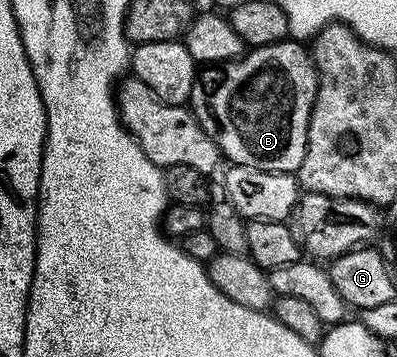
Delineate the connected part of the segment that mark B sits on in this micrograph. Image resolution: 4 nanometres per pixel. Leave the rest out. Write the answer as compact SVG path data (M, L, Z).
M283 41L273 43L272 45L264 45L263 47L252 47L229 63L206 65L197 72L194 84L192 85L192 93L190 94L188 106L190 110L193 111L196 121L202 126L204 131L208 133L208 137L212 137L212 141L216 141L219 152L221 152L225 158L226 155L230 158L229 162L231 164L239 163L240 165L252 165L256 169L264 169L265 171L294 173L297 172L298 167L304 161L306 146L308 145L310 110L313 109L314 103L318 100L318 68L314 66L311 52L307 50L307 48L305 51L302 47L305 46L298 41Z

